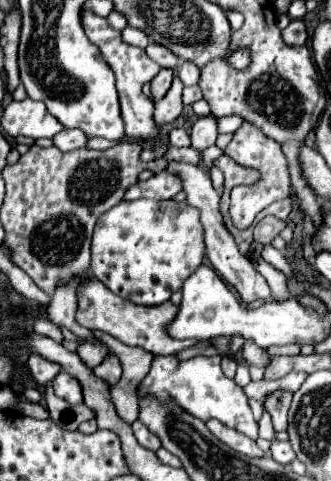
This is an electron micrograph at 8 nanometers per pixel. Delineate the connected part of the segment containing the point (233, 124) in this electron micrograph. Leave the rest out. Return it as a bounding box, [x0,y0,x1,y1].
[217,116,241,134]

